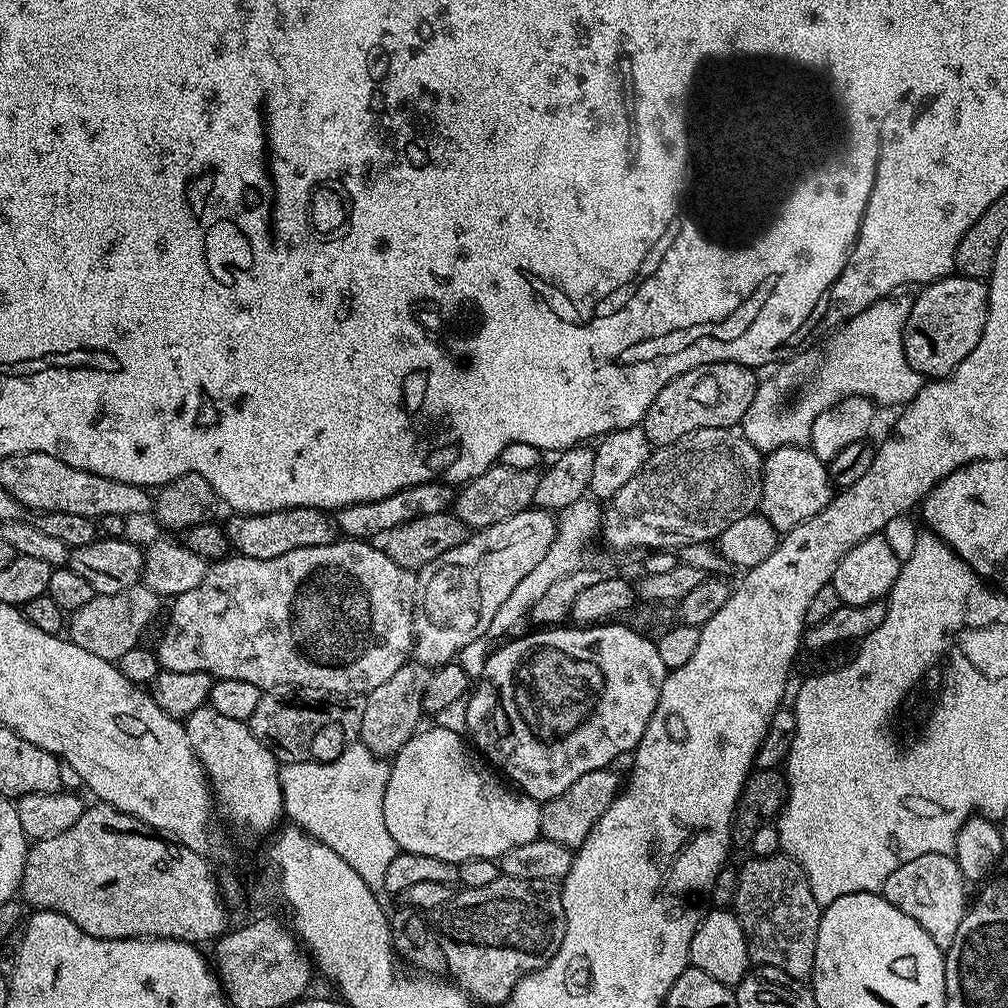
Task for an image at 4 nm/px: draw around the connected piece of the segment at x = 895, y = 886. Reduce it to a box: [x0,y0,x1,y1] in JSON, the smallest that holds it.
[882,854,970,950]

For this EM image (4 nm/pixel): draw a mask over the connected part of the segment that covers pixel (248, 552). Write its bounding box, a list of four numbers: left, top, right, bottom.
[226,508,338,558]

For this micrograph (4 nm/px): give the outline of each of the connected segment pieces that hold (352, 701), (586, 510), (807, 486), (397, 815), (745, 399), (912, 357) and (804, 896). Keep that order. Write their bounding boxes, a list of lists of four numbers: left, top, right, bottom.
[[246,688,364,764],[487,498,602,641],[759,446,834,534],[384,726,541,866],[642,362,757,446],[904,274,988,378],[732,854,822,981]]

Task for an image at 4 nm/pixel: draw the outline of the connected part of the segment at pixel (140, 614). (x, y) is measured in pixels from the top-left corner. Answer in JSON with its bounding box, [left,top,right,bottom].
[66,586,161,662]

